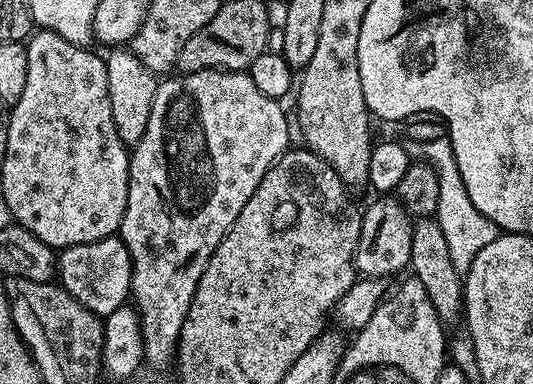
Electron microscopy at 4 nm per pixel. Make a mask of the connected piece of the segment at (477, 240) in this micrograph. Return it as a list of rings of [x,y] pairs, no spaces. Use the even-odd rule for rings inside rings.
[[[442,137],[431,138],[420,146],[412,145],[409,153],[412,159],[425,160],[426,165],[435,172],[435,178],[439,181],[439,199],[433,216],[441,224],[441,232],[445,232],[445,244],[449,244],[449,257],[453,260],[453,268],[457,268],[460,276],[466,276],[473,260],[477,260],[477,252],[481,252],[485,244],[493,244],[501,231],[493,224],[493,220],[481,216],[481,212],[473,206],[473,200],[469,198],[469,192],[465,188],[465,180],[461,180],[461,172],[457,168],[451,139]]]

